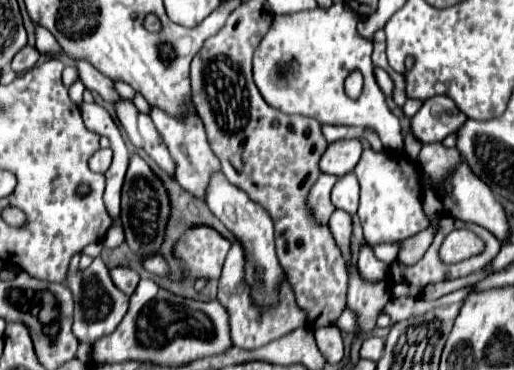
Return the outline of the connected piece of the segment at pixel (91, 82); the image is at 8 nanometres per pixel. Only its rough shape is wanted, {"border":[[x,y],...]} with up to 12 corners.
{"border":[[77,60],[79,78],[87,90],[109,104],[121,100],[113,82],[89,62]]}

